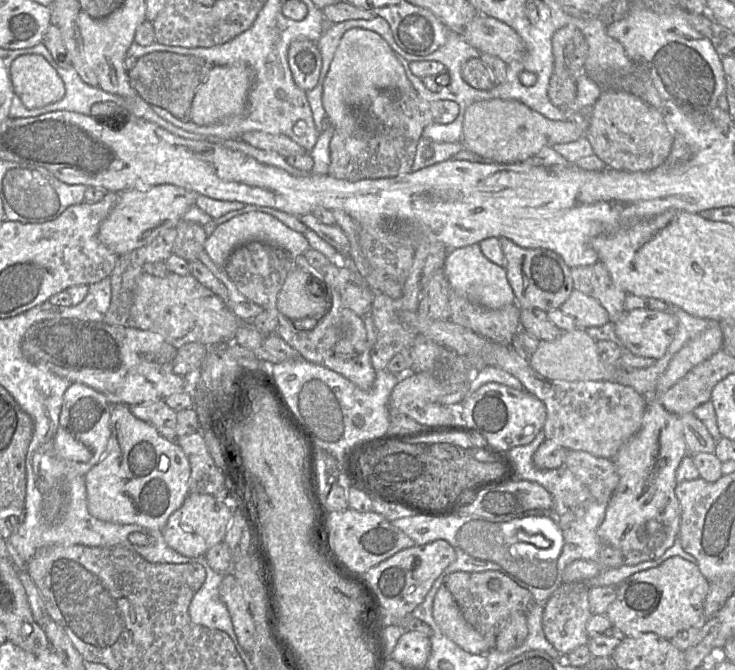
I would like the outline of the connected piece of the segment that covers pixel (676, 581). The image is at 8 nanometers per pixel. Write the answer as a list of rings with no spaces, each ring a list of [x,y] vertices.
[[[679,556],[665,560],[659,566],[632,574],[617,586],[615,600],[606,616],[625,637],[652,632],[670,640],[679,631],[705,623],[704,603],[709,581],[701,574],[697,564]]]

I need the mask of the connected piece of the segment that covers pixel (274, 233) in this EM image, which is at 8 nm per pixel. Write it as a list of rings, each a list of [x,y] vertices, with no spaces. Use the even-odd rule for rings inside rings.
[[[250,212],[236,216],[221,225],[217,225],[213,233],[207,237],[204,251],[215,264],[224,267],[231,253],[238,246],[250,241],[260,241],[280,248],[292,259],[296,259],[310,248],[303,234],[290,229],[275,217],[263,212]]]

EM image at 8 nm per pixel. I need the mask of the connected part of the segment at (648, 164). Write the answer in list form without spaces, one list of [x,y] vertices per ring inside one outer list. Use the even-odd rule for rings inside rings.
[[[605,90],[601,93],[591,107],[584,137],[590,143],[593,154],[608,168],[618,171],[654,170],[666,161],[672,148],[672,136],[661,111],[621,90]]]

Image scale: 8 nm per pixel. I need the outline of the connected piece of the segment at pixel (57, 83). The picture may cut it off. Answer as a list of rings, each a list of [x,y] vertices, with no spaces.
[[[41,55],[19,56],[11,64],[10,75],[15,94],[29,109],[53,104],[65,95],[63,80]]]

